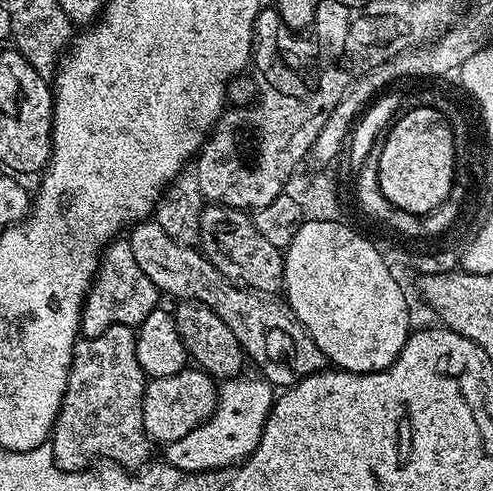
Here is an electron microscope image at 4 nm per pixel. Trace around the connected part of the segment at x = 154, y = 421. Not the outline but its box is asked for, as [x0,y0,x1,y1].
[143,367,219,443]

